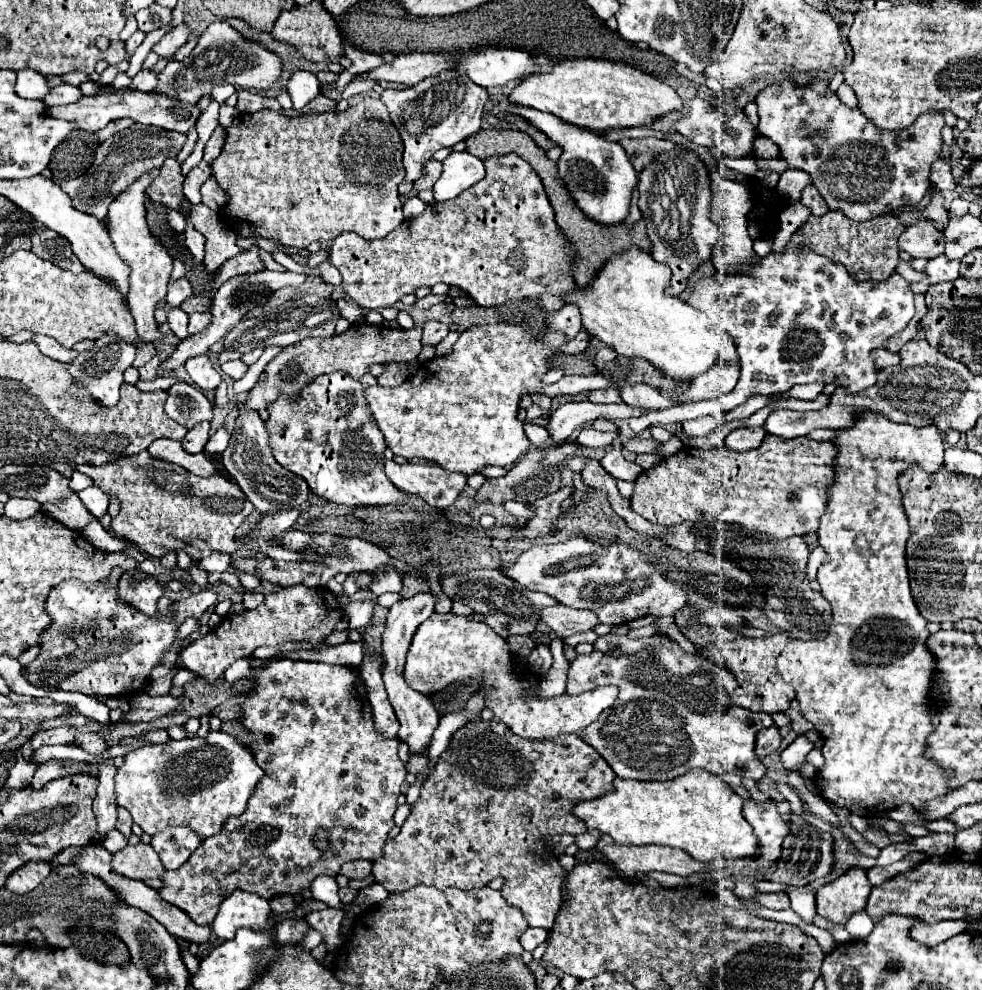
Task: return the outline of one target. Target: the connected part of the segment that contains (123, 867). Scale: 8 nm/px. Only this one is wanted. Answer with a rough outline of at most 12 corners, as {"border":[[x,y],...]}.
{"border":[[149,844],[113,854],[113,868],[127,878],[161,876],[161,860]]}

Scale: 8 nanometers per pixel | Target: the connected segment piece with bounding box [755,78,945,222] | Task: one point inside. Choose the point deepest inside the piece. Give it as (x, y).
(859, 170)

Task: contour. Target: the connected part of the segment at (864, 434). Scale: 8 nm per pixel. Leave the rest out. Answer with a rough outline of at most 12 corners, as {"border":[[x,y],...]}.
{"border":[[933,426],[837,430],[821,640],[777,672],[825,740],[827,804],[949,792],[897,478]]}

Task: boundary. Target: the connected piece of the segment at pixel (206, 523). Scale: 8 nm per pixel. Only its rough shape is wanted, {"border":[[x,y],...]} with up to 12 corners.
{"border":[[147,450],[77,470],[155,558],[237,552],[253,510],[225,476]]}

